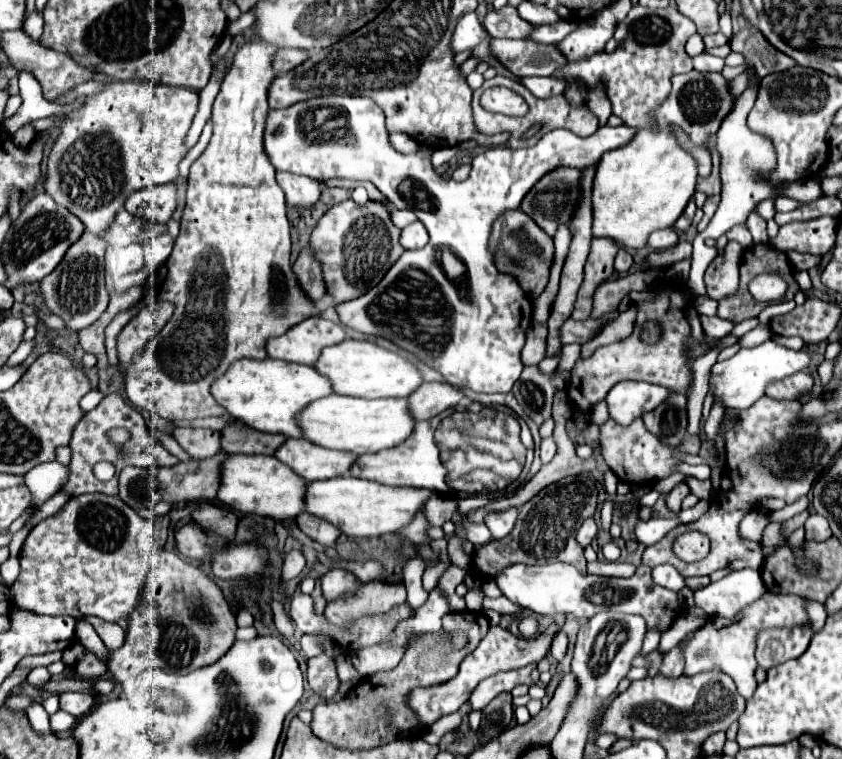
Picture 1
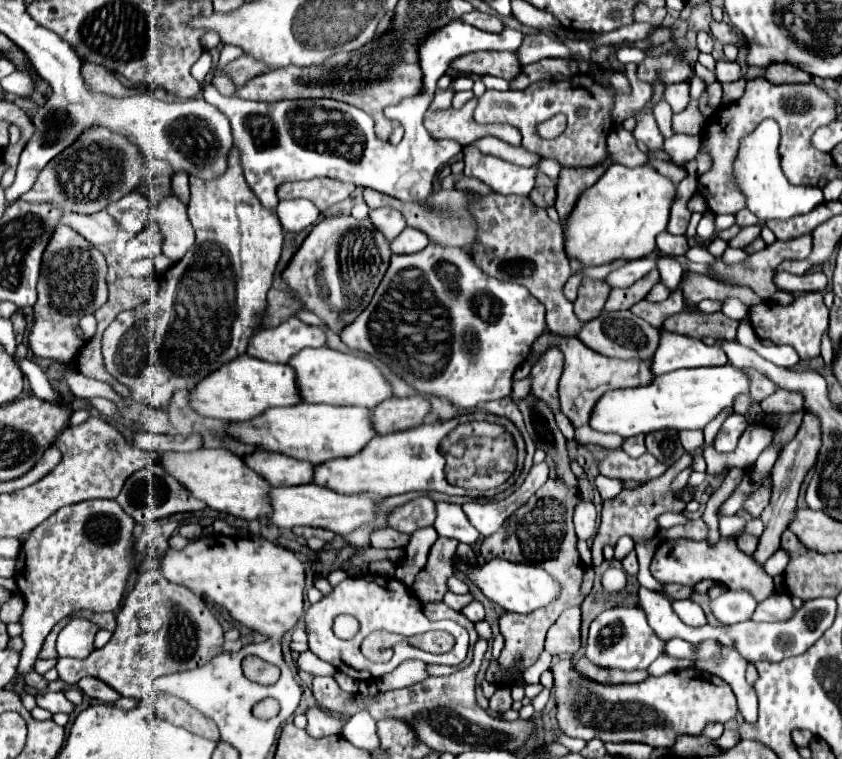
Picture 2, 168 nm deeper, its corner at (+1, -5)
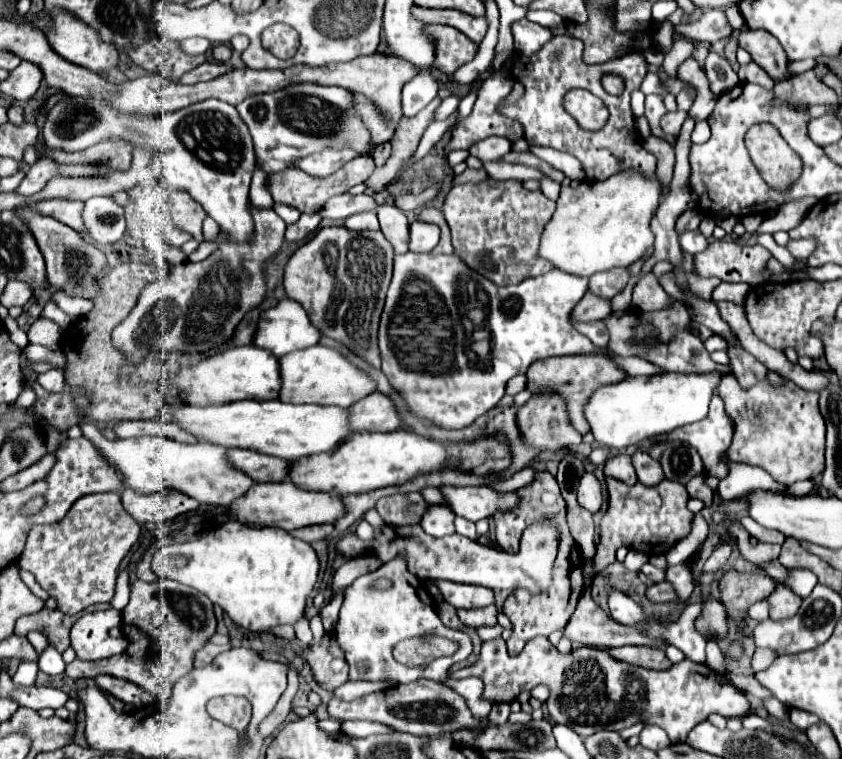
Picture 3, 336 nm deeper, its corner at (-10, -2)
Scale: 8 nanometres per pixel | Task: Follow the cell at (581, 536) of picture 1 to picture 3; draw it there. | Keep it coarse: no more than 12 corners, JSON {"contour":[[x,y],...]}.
{"contour":[[593,473],[581,477],[577,501],[589,513],[603,505],[601,483]]}

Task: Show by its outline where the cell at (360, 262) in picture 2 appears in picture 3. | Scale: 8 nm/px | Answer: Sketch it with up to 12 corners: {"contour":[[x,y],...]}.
{"contour":[[329,225],[285,267],[321,335],[379,367],[381,231]]}

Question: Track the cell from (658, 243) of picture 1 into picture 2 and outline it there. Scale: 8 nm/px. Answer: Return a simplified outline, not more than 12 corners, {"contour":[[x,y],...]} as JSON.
{"contour":[[670,232],[656,236],[658,250],[666,256],[688,252],[686,236]]}

